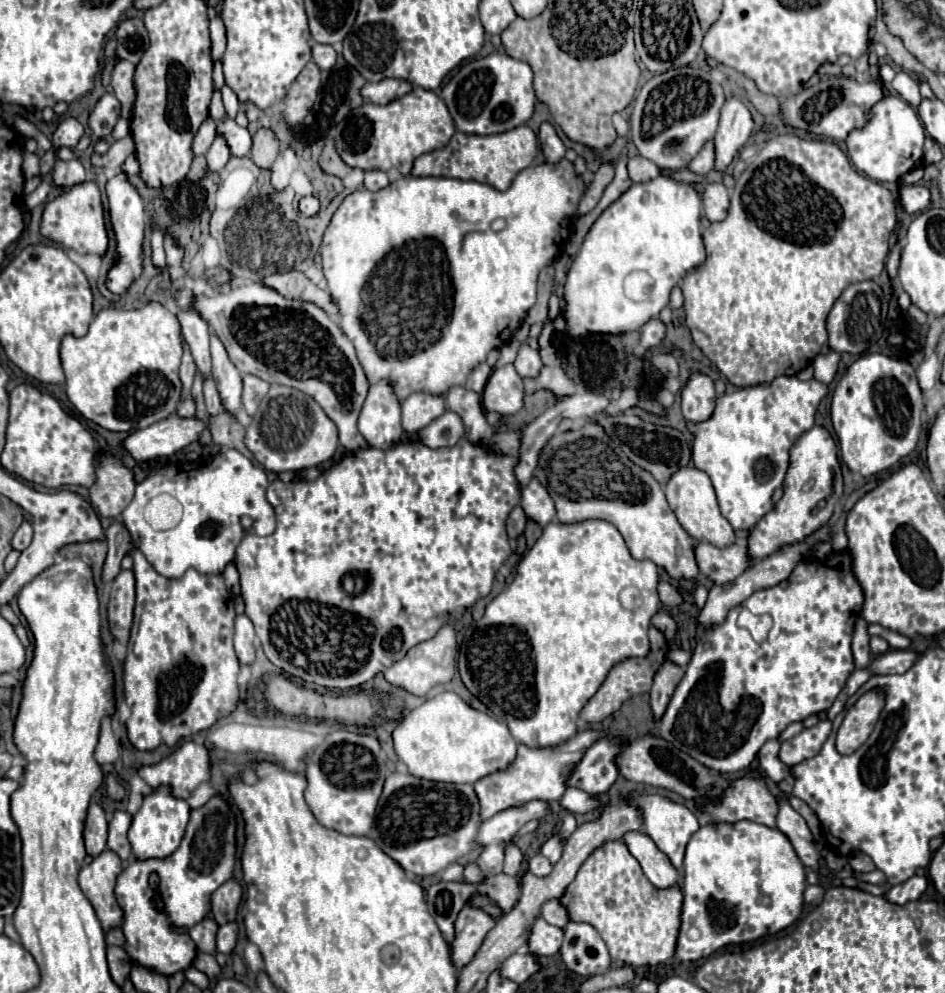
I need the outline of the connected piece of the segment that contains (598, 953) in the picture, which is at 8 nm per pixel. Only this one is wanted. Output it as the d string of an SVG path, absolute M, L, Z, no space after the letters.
M569 921L565 925L561 959L577 975L599 975L611 963L607 945L603 943L595 927L577 921Z

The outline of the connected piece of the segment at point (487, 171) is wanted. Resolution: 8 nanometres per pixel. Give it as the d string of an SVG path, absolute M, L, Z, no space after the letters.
M515 127L511 131L499 133L499 135L469 135L457 131L451 141L427 155L421 155L415 161L411 175L431 175L431 177L453 177L463 181L477 181L491 185L499 191L505 191L515 175L531 165L531 161L537 155L537 135L527 127Z

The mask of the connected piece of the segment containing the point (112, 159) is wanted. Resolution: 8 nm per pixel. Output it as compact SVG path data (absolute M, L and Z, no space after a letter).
M127 135L125 139L115 141L115 143L109 147L107 153L103 153L103 155L93 155L93 165L117 173L117 171L121 169L123 161L125 161L131 153L135 153L135 139L133 139L133 135Z

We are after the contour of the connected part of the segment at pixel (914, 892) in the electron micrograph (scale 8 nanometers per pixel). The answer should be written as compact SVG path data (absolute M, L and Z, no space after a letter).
M913 875L911 879L899 883L899 885L893 885L891 891L885 895L891 903L897 903L897 905L903 905L907 901L913 901L913 899L919 899L919 895L927 889L927 877L923 875Z

